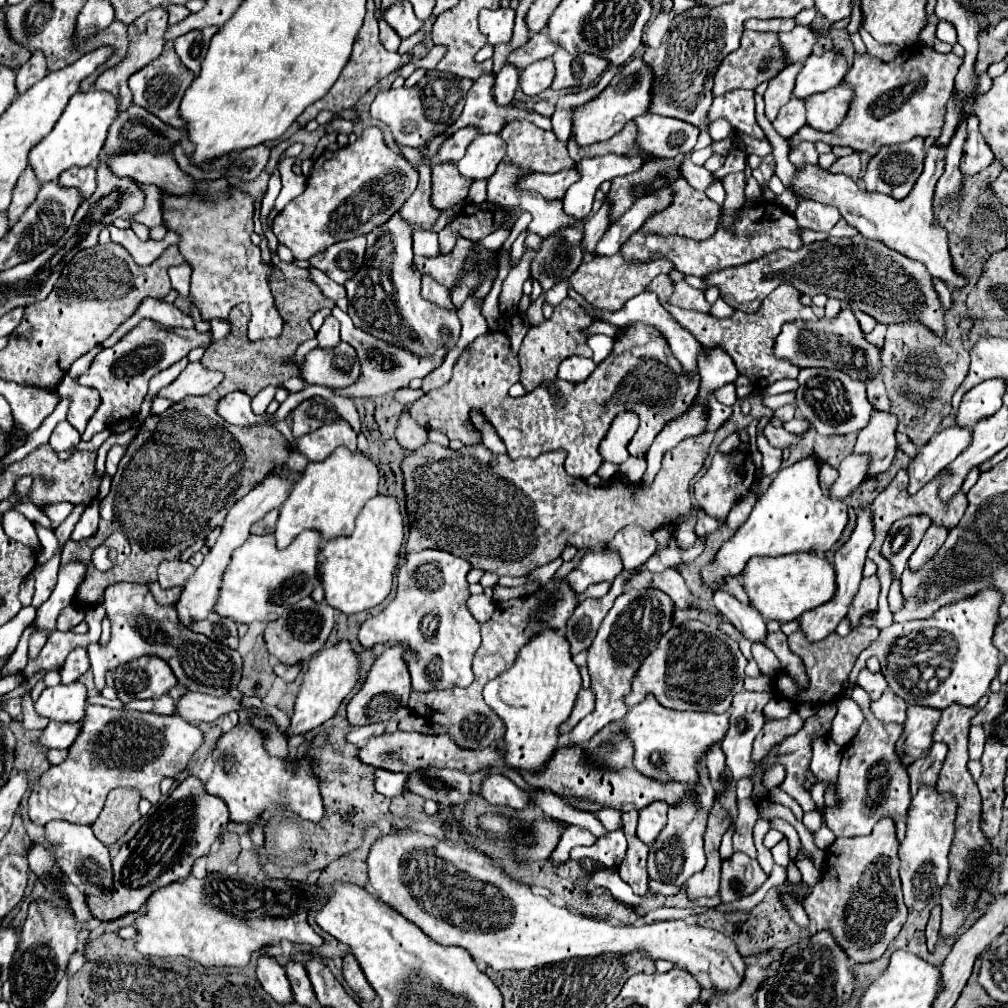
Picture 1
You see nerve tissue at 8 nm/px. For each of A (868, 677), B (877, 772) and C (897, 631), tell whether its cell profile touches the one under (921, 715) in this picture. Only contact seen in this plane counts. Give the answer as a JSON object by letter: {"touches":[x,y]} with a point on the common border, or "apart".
{"A":"apart","B":{"touches":[897,747]},"C":{"touches":[927,705]}}

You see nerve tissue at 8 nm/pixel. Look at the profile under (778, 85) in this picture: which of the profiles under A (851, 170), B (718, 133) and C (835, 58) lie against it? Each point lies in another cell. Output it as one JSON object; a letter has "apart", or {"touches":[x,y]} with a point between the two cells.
{"A":"apart","B":"apart","C":{"touches":[795,80]}}

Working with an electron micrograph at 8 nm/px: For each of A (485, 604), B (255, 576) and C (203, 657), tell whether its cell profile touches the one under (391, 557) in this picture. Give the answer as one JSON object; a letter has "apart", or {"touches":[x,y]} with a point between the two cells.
{"A":"apart","B":{"touches":[317,563]},"C":"apart"}

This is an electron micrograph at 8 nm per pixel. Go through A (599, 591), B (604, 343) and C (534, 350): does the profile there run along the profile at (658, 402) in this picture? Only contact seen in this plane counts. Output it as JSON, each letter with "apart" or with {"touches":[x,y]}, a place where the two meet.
{"A":"apart","B":{"touches":[608,354]},"C":{"touches":[542,383]}}

